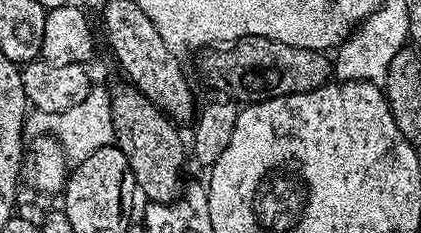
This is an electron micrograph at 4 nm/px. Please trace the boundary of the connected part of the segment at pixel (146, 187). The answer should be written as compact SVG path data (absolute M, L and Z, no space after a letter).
M128 84L112 94L112 123L116 129L115 145L130 160L137 191L143 197L145 194L148 202L172 202L179 198L185 181L186 138L176 131L177 123Z

